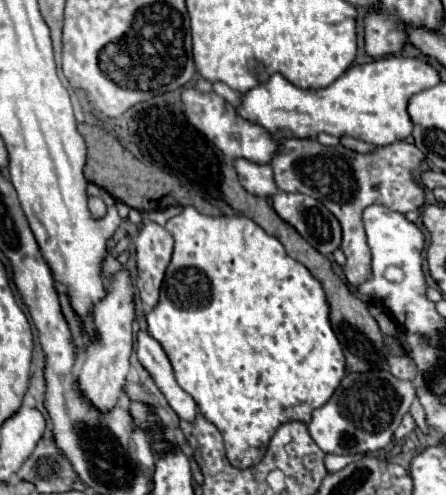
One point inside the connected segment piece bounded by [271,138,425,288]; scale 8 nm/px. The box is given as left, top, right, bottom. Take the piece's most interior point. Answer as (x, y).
(347, 182)

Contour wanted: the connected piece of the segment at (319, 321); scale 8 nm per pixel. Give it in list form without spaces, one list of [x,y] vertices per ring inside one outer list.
[[[187,206],[187,208],[183,208],[181,214],[169,218],[165,228],[175,238],[175,250],[173,250],[171,264],[165,272],[165,282],[161,288],[159,304],[147,314],[147,330],[151,332],[151,336],[155,336],[155,340],[159,340],[165,354],[169,356],[171,366],[175,370],[177,384],[187,394],[193,396],[193,400],[199,406],[199,412],[211,424],[215,424],[217,430],[221,432],[221,436],[225,440],[225,450],[227,450],[229,462],[241,470],[251,468],[263,460],[269,440],[275,434],[275,430],[279,428],[279,424],[293,422],[293,420],[299,420],[305,424],[311,422],[311,412],[315,408],[323,406],[331,398],[331,394],[339,386],[341,378],[345,376],[345,356],[343,356],[337,336],[333,334],[331,322],[329,322],[329,304],[327,304],[325,292],[323,292],[321,284],[311,276],[311,272],[301,262],[287,256],[283,244],[275,236],[269,236],[267,232],[263,232],[263,228],[257,226],[247,216],[224,215],[221,218],[213,218],[213,216],[205,216],[205,214],[197,212],[193,206]]]

